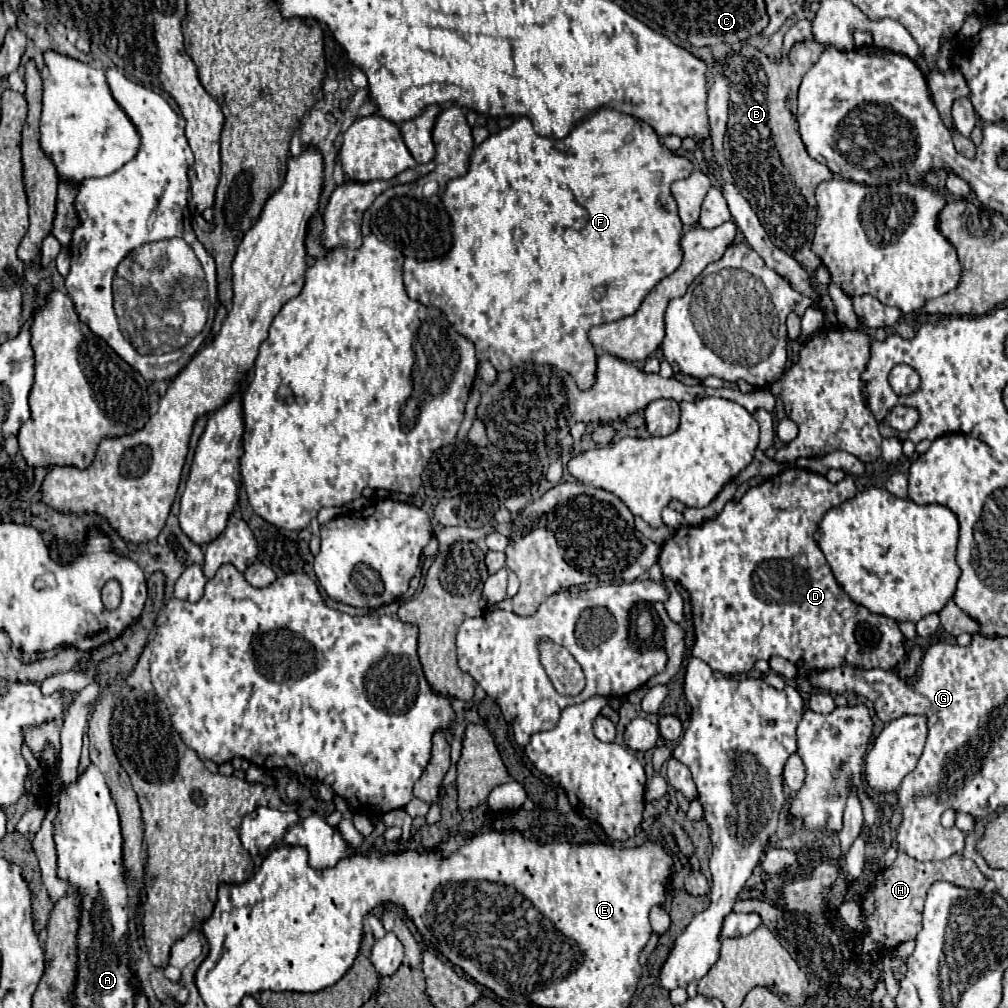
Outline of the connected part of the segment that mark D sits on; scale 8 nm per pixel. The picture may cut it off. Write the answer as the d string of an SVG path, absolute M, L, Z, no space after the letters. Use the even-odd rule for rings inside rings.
M792 467L792 469L784 469L782 473L778 473L776 477L772 479L766 479L762 485L758 487L752 487L744 493L744 497L740 501L728 501L724 505L724 509L714 517L714 519L708 519L704 521L702 525L698 527L692 527L692 525L682 525L674 531L674 535L670 539L664 541L662 545L662 551L660 551L660 557L658 557L658 565L662 569L664 575L668 575L674 583L682 585L688 593L690 593L690 601L692 601L692 615L694 615L694 631L696 631L696 641L694 641L694 647L692 647L692 655L702 659L704 663L708 663L714 671L720 671L720 673L726 673L726 675L738 675L738 673L746 673L746 671L752 671L754 669L754 663L758 659L770 659L774 655L780 655L792 663L796 663L798 659L804 659L806 667L810 669L830 669L830 667L838 667L842 663L850 663L850 665L856 665L856 667L866 667L866 669L872 669L872 667L880 667L880 669L894 669L906 655L906 639L898 627L898 621L886 617L886 615L874 615L870 613L866 607L860 609L858 603L854 603L842 587L838 587L834 575L832 575L832 569L824 557L824 553L820 551L816 539L814 539L814 533L822 521L822 517L826 515L828 509L832 507L838 507L840 503L852 499L856 495L856 485L854 485L854 479L852 475L846 475L840 483L832 485L824 475L818 475L818 473L812 473L808 469L800 469L800 467ZM860 611L862 611L862 631L864 629L874 629L876 635L878 635L878 641L874 647L870 647L870 651L862 651L860 647L860 639L858 639L858 633L860 633Z

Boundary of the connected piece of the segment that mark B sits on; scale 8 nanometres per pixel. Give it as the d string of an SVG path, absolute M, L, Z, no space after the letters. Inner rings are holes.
M810 39L796 43L788 55L772 59L764 51L758 51L758 47L744 43L740 49L730 51L726 59L714 57L730 79L730 117L724 143L726 169L756 211L772 243L808 271L816 271L820 265L820 259L810 251L816 219L814 191L822 181L830 181L832 173L826 165L810 159L798 133L794 103L802 77L824 49L826 45Z

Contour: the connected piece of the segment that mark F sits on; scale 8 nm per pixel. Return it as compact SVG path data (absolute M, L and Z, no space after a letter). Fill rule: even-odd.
M600 109L590 119L582 121L568 137L564 139L548 139L536 135L532 129L530 119L520 117L516 119L508 129L490 135L486 141L474 147L470 157L470 169L464 177L452 179L444 191L444 205L446 211L450 211L452 219L452 231L454 231L454 247L450 249L450 255L446 259L438 259L438 263L418 263L416 259L404 261L404 285L412 299L418 299L426 305L434 305L442 309L442 313L454 323L456 331L466 335L476 345L476 357L478 361L492 361L492 365L498 371L506 371L512 365L520 365L524 361L540 363L540 365L552 365L558 367L574 377L578 387L586 389L594 385L594 373L596 373L596 351L594 345L588 339L588 329L594 325L618 321L622 317L634 315L642 303L642 299L650 293L650 289L674 273L682 263L682 223L678 217L676 201L672 197L670 185L678 179L690 177L694 171L694 165L690 159L672 153L664 147L656 131L626 113L614 111L614 109Z

